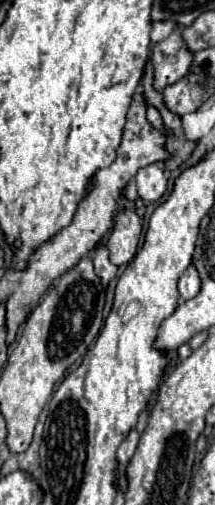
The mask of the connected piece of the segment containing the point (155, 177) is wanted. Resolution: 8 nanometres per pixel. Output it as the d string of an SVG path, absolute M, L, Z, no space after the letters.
M152 163L148 167L142 167L136 175L136 187L138 195L144 201L158 201L166 193L166 177L160 163Z

